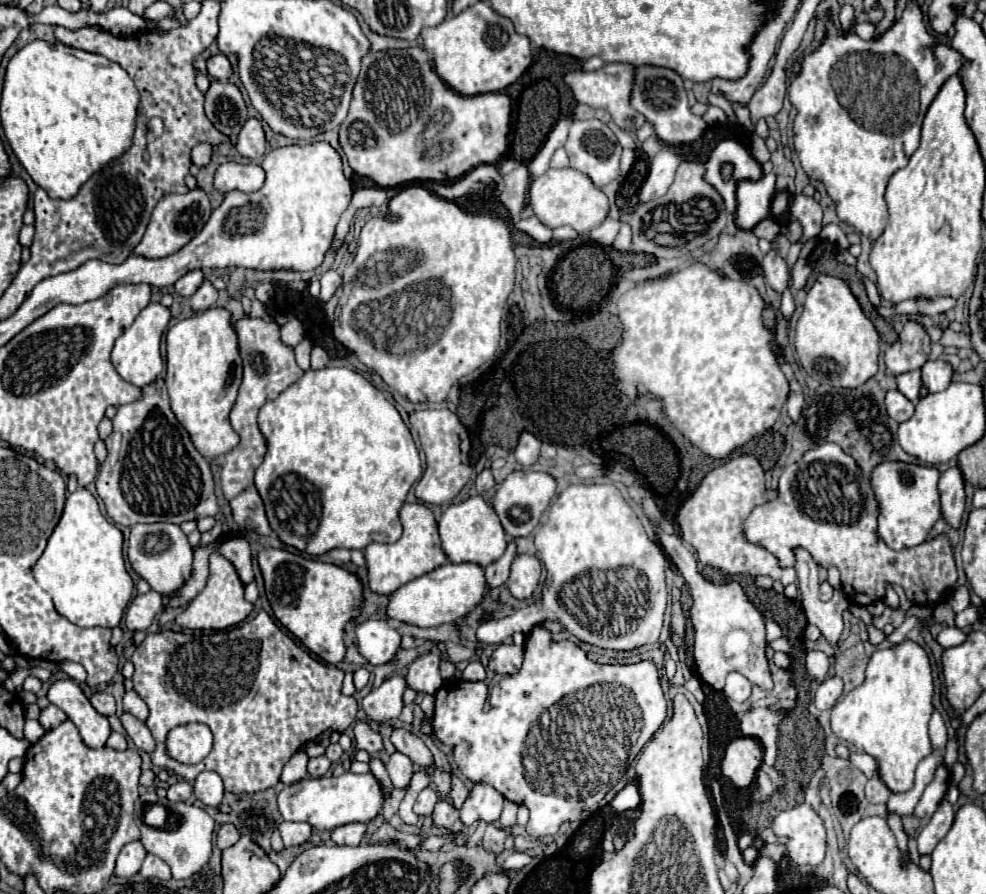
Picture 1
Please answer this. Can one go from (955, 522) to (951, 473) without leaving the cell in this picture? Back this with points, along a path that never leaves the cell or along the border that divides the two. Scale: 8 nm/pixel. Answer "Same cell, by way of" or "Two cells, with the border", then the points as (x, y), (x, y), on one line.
Same cell, by way of (950, 512)

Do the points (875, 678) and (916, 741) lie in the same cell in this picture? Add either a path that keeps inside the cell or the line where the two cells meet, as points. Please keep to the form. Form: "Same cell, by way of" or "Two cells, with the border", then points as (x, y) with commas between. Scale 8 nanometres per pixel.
Same cell, by way of (898, 710)

